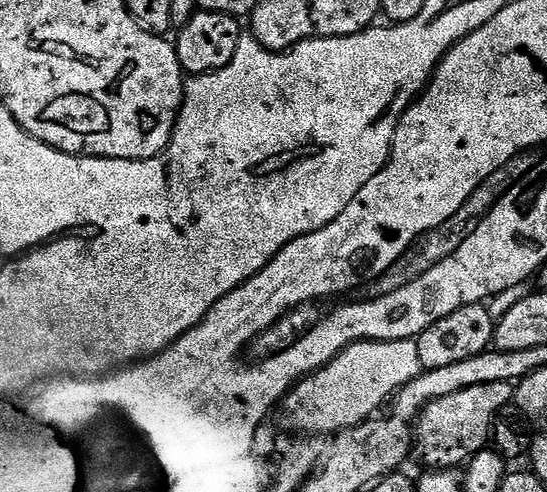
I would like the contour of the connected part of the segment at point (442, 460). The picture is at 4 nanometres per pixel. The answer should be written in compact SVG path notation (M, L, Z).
M491 382L483 386L467 386L467 390L459 390L456 394L447 394L431 401L415 421L415 456L418 456L429 470L457 470L468 464L474 454L490 443L495 418L505 408L510 407L512 400L509 399L513 396L513 390L513 384Z

